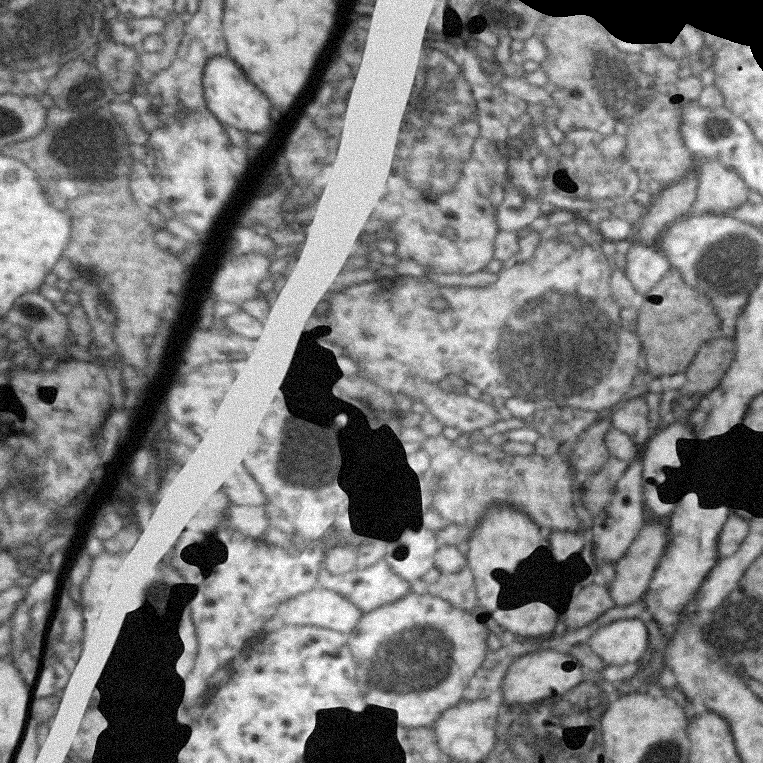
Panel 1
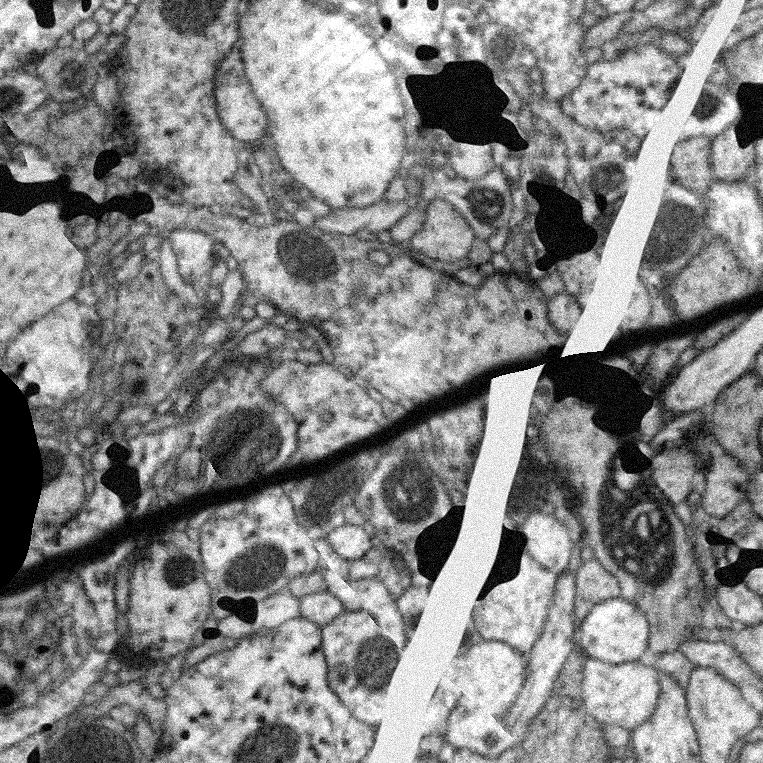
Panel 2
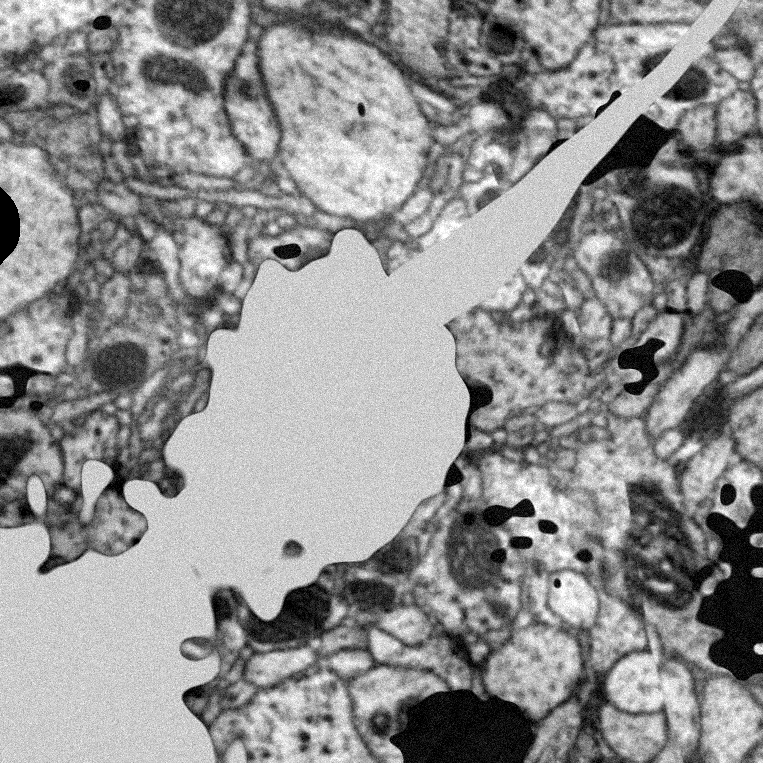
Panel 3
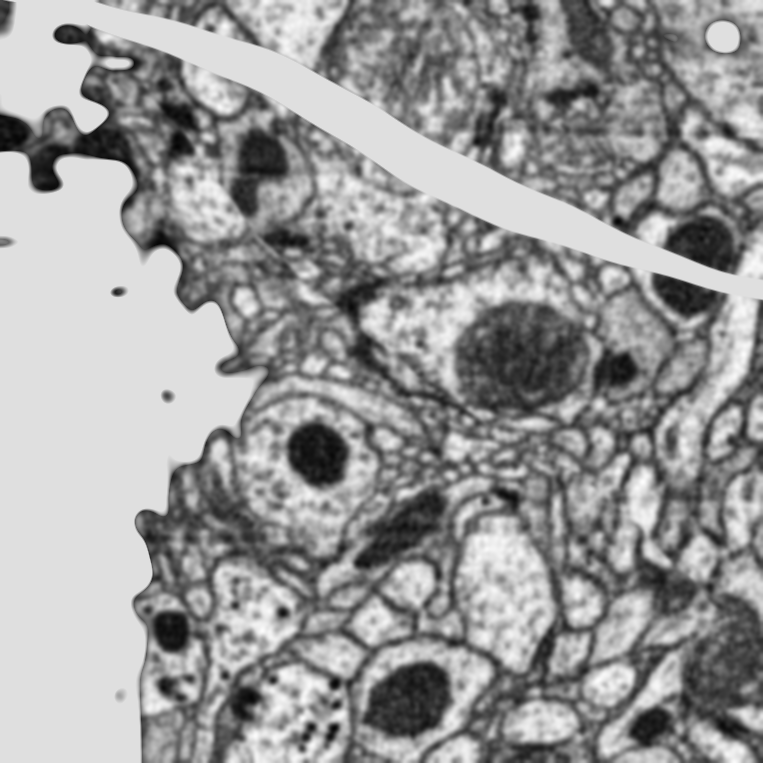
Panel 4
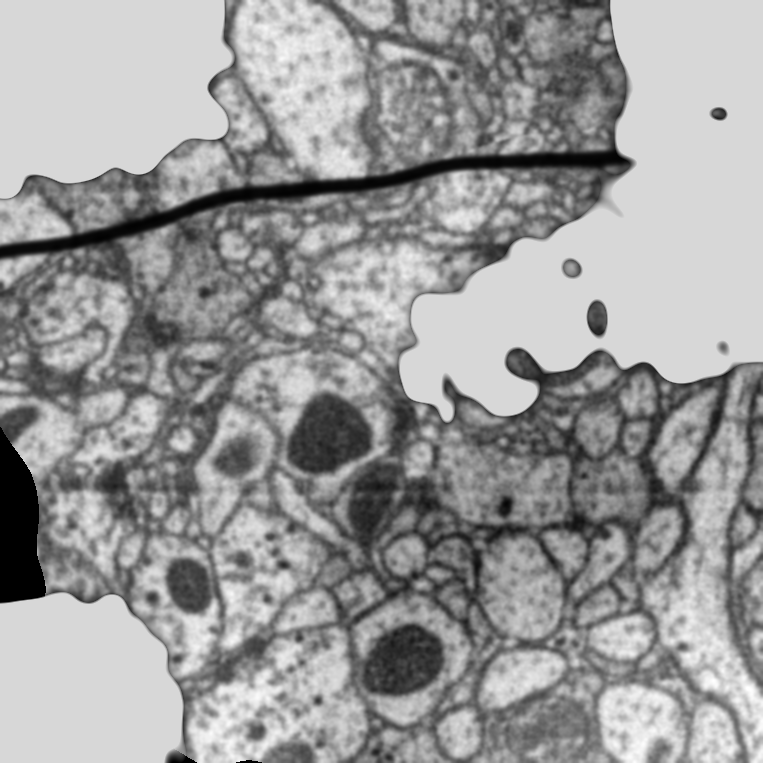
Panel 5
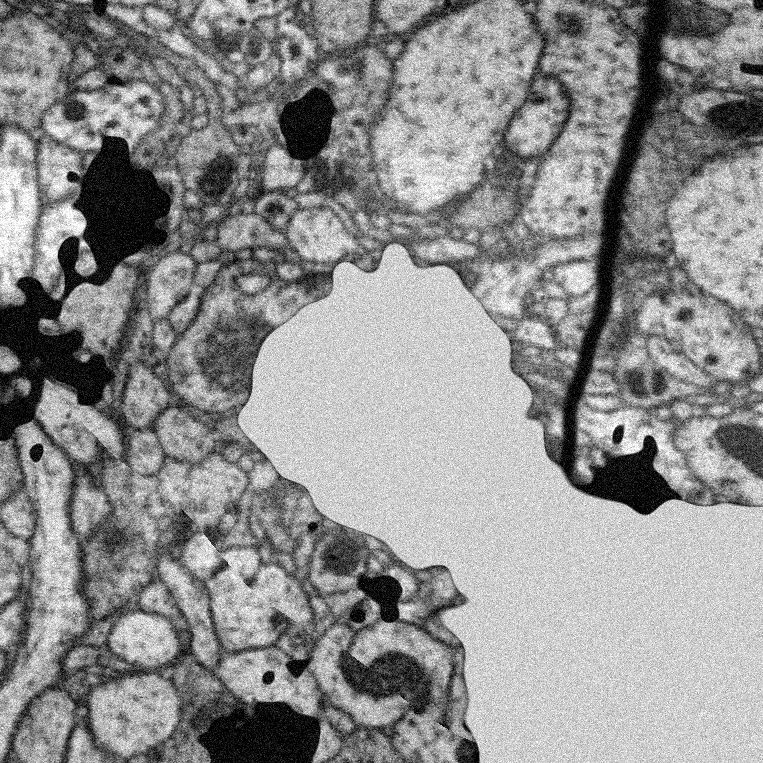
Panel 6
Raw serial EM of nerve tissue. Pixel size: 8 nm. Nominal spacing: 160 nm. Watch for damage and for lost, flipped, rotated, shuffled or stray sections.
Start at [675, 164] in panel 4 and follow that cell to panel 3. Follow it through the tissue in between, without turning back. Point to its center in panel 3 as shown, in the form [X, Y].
[737, 118]

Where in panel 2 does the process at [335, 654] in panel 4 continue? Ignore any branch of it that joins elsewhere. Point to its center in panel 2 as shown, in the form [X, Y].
[283, 606]

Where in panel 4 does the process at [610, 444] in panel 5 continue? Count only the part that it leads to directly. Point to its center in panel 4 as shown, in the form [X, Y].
[585, 498]

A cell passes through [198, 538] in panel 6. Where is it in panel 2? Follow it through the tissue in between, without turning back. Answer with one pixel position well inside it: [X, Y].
[548, 540]

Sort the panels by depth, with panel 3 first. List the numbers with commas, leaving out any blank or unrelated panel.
3, 2, 6, 5, 1, 4

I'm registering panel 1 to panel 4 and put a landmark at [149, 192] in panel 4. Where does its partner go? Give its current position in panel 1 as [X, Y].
[140, 182]

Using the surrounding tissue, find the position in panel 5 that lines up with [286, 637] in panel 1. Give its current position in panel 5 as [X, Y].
[290, 638]

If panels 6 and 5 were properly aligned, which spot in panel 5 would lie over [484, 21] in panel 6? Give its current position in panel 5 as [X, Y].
[292, 26]

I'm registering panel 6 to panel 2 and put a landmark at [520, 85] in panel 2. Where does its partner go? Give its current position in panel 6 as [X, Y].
[242, 101]

